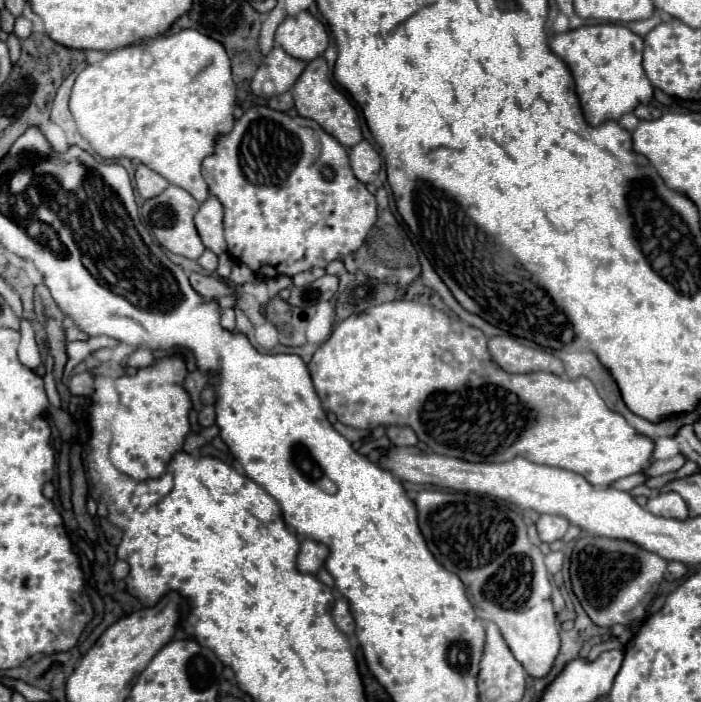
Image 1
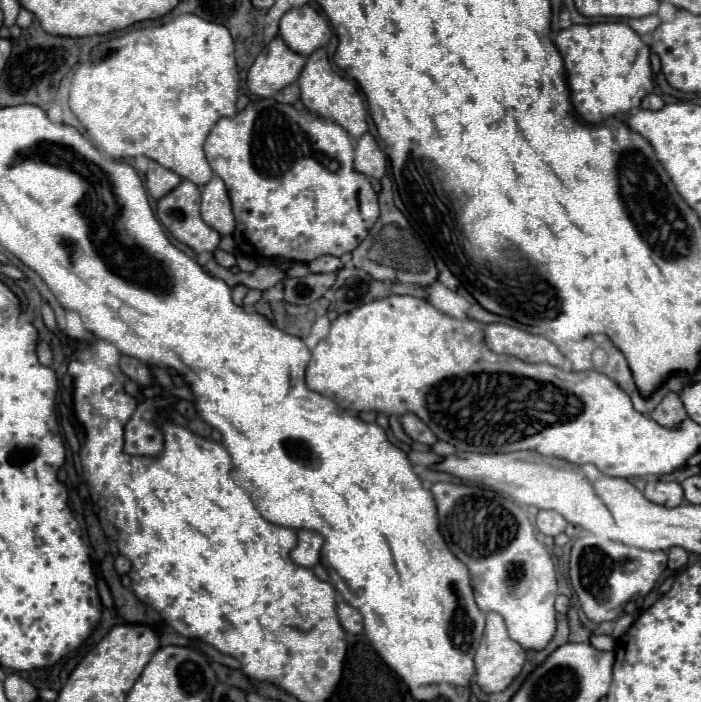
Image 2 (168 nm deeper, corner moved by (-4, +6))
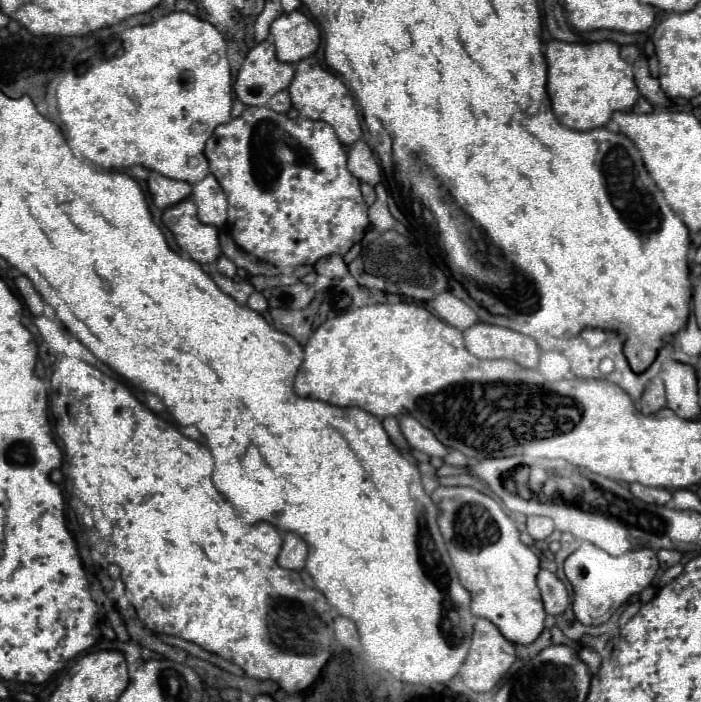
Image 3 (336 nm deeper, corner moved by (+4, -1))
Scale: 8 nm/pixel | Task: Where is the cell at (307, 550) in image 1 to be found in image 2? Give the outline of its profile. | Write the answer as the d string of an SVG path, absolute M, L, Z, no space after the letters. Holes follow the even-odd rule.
M298 531L298 545L292 551L292 561L302 567L314 567L320 559L324 537L314 531Z

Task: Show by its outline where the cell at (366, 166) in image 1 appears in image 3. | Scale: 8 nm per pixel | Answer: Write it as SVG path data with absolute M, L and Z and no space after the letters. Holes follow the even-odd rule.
M358 140L348 152L348 170L370 186L376 186L381 180L380 166L362 140Z

